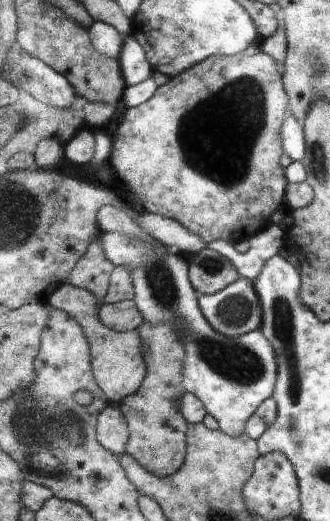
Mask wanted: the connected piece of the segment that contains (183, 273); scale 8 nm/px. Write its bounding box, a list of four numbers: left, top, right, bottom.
[98,232,278,437]

